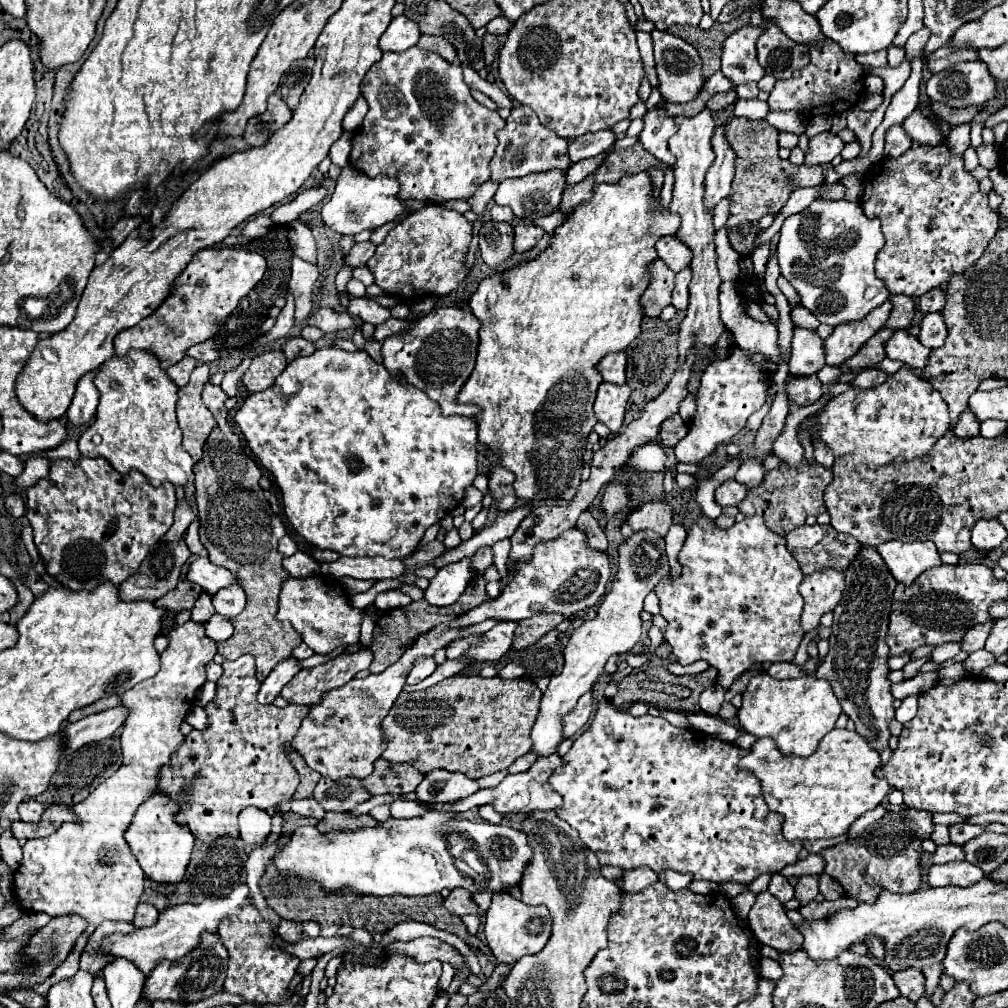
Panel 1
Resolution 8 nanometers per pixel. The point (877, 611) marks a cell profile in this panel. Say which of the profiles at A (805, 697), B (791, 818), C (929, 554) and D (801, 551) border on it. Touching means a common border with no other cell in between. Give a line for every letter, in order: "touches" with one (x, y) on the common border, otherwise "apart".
A: touches (831, 689)
B: touches (866, 741)
C: touches (885, 565)
D: touches (853, 560)

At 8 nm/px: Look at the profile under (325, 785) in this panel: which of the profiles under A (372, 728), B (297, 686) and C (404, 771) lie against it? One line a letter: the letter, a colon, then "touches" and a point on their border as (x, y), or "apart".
A: touches (342, 777)
B: apart
C: touches (366, 787)

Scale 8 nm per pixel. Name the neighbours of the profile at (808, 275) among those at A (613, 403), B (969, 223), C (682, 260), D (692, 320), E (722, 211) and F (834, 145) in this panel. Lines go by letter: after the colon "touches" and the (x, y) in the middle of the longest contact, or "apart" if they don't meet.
A: apart
B: touches (880, 249)
C: apart
D: apart
E: apart
F: apart

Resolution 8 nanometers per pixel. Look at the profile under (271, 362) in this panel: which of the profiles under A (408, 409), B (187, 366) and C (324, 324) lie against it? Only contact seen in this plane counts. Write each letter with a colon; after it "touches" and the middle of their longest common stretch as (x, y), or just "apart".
A: touches (274, 381)
B: apart
C: apart

